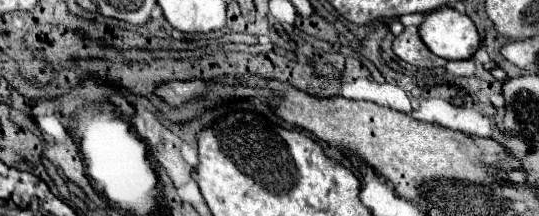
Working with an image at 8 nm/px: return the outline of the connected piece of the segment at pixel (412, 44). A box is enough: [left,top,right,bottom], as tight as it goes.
[393,27,447,69]

